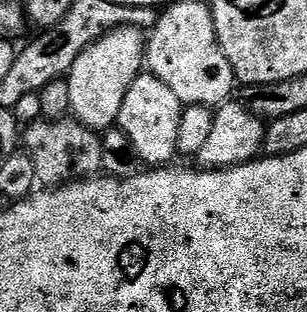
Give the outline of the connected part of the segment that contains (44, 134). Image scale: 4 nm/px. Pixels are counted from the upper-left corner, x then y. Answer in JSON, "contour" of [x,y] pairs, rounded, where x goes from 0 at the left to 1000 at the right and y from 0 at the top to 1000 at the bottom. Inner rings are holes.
{"contour":[[[238,378],[212,385],[121,385],[111,397],[81,401],[78,484],[104,519],[104,564],[153,606],[244,587],[257,577],[306,571],[336,548],[332,439],[277,410]]]}

